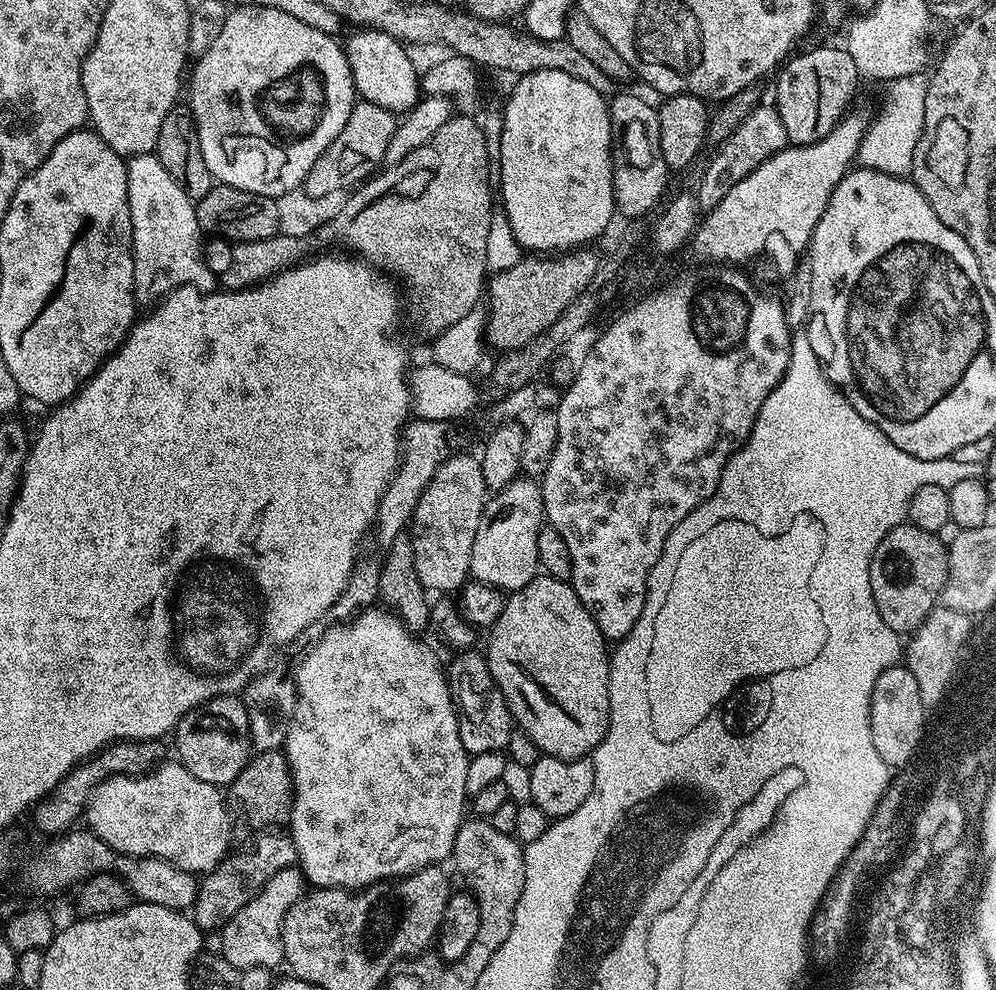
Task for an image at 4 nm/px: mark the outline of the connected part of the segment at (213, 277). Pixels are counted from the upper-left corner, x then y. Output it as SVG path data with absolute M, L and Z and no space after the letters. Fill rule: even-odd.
M153 153L129 156L126 160L126 190L132 223L132 257L134 258L134 290L137 305L155 306L175 288L194 286L199 292L217 287L218 276L204 261L200 245L202 229L196 205L170 178L170 170Z

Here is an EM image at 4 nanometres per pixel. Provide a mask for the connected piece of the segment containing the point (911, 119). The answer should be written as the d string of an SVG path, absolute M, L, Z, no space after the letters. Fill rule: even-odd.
M915 72L897 80L887 81L884 101L880 104L880 113L871 117L868 129L860 143L859 163L865 168L873 168L891 176L907 177L912 170L914 150L922 134L924 115L926 114L926 90L928 76L924 72Z

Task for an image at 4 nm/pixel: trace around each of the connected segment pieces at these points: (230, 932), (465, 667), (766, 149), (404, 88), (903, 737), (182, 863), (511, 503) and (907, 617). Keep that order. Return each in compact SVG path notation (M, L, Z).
M299 867L278 870L278 874L274 874L274 878L270 878L266 886L262 886L262 890L250 898L250 902L246 902L246 906L242 906L238 914L234 914L234 918L230 918L230 922L224 925L224 960L239 968L276 970L276 967L281 967L284 951L280 945L280 927L286 918L286 910L290 910L290 906L294 906L294 902L298 902L305 891L306 881Z
M457 651L452 665L449 663L446 668L448 687L452 689L452 698L456 702L458 734L462 738L462 746L472 756L504 752L514 729L514 721L502 698L502 690L498 690L498 682L494 682L494 674L490 674L488 657L483 651L476 651Z
M774 106L768 108L753 107L752 111L734 131L719 145L720 148L712 156L712 161L708 164L708 169L704 172L704 177L700 180L700 188L695 189L696 199L700 202L701 209L707 210L718 206L746 174L758 170L766 158L778 154L782 149L789 147L786 126L782 126L782 118Z
M364 28L353 32L356 33L349 38L348 44L346 40L343 49L348 55L357 97L374 106L382 106L393 114L408 112L422 99L422 76L418 68L416 72L415 62L408 57L409 49L377 28Z
M893 666L882 670L878 674L878 682L874 682L874 694L870 698L870 734L874 738L874 750L882 757L882 762L888 764L889 769L900 770L911 765L922 741L926 736L926 710L922 706L922 694L918 694L918 682L914 674L906 666Z
M165 762L147 774L112 776L92 791L86 805L87 831L95 834L106 846L122 856L153 856L170 862L193 874L207 874L229 855L233 817L228 811L226 796L217 785L194 778L179 762Z
M518 478L510 482L510 486L495 493L484 507L477 537L474 538L473 554L470 556L469 566L471 579L480 580L483 584L499 588L508 594L517 592L522 586L526 586L541 571L538 558L538 534L545 524L544 499L540 493L540 485L535 479Z
M907 522L898 525L897 528L891 528L886 534L886 538L882 538L882 542L878 542L878 546L874 550L874 558L870 562L870 590L874 594L874 602L878 606L878 614L882 614L882 622L886 622L886 626L890 626L890 630L901 634L911 634L922 626L933 608L937 607L938 601L943 597L944 587L946 586L946 578L948 577L948 549L945 541L940 541L941 537L935 532L927 532L926 530L918 530L918 526Z

